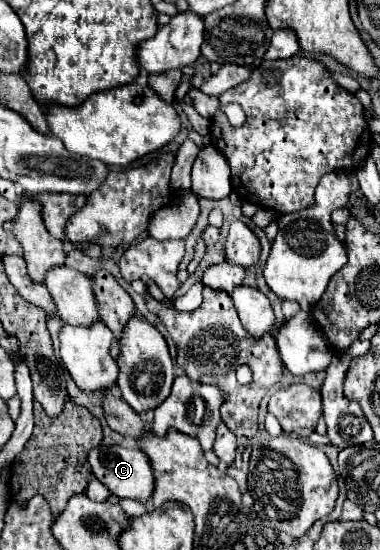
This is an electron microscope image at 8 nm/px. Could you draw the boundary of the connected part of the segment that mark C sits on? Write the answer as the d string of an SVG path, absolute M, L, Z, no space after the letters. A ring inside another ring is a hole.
M99 444L91 448L89 452L89 464L93 474L109 488L111 494L119 498L135 498L141 502L147 502L147 498L153 492L153 472L147 456L141 450L127 450L119 444Z

